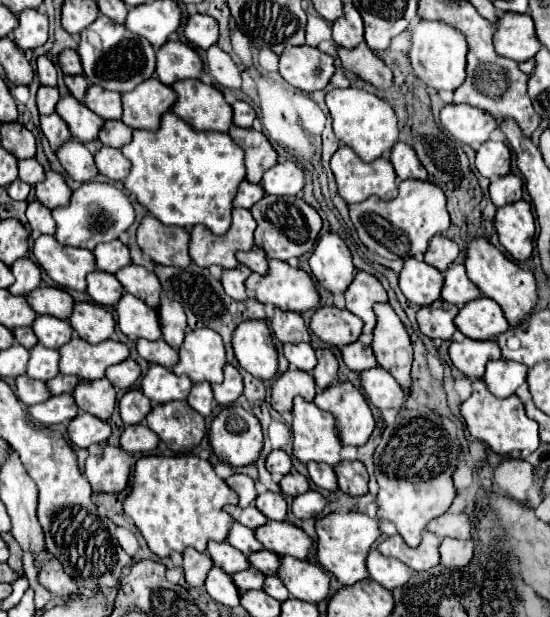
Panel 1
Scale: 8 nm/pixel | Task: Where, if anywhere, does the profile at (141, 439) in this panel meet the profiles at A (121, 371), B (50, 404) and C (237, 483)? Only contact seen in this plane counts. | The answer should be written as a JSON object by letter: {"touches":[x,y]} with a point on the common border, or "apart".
{"A":"apart","B":"apart","C":"apart"}

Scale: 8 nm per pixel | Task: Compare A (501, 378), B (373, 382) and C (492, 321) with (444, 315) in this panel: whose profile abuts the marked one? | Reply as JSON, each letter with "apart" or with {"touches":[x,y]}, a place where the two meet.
{"A":"apart","B":"apart","C":{"touches":[454,318]}}

